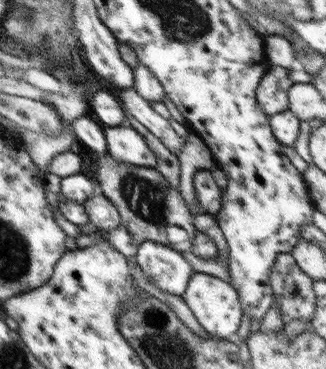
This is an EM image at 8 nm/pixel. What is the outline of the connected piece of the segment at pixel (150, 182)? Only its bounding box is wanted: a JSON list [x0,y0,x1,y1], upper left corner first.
[93,152,197,258]

